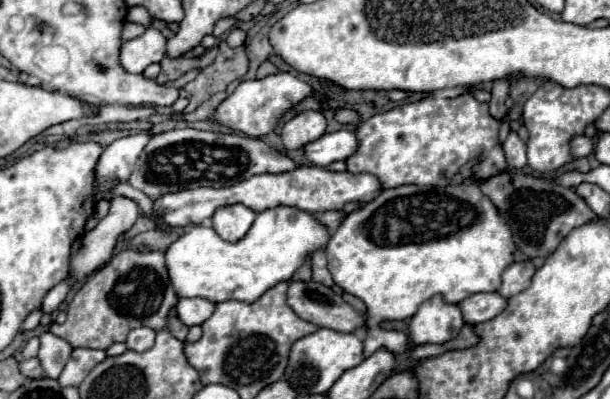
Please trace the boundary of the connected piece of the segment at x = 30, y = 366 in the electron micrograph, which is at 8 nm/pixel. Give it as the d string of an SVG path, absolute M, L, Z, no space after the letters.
M33 357L33 359L23 359L23 361L19 363L19 367L21 367L21 373L23 373L25 377L39 379L39 377L43 375L43 367L41 367L41 361L39 361L37 357Z

